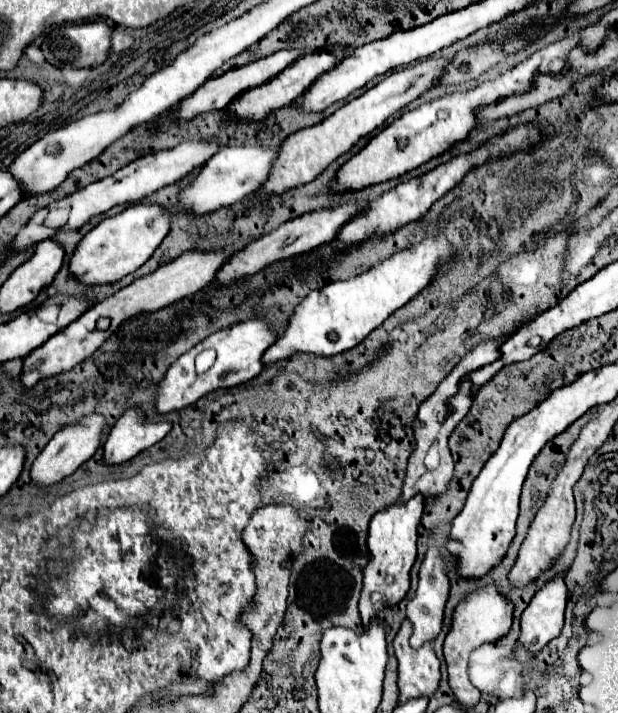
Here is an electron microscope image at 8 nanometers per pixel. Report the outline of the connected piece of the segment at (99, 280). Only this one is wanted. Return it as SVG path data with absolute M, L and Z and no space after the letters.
M133 204L133 206L127 206L121 214L101 220L77 244L69 260L69 274L87 286L113 284L125 278L127 274L135 272L155 252L161 240L167 236L169 216L171 214L163 210L161 206Z

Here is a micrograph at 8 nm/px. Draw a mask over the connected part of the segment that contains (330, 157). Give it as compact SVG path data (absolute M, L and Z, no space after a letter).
M449 58L439 60L425 60L417 66L409 66L405 70L393 72L385 80L381 80L377 86L369 88L363 96L347 102L343 108L339 108L335 114L325 118L323 122L297 130L289 138L281 142L281 158L277 158L277 166L273 166L273 176L269 176L269 182L261 186L261 190L255 190L257 200L267 200L271 196L279 196L287 190L293 190L297 186L303 186L307 182L313 182L333 160L337 160L341 154L345 154L359 138L373 132L377 126L381 126L389 116L393 116L397 110L419 98L425 90L429 90L437 76L441 74L443 66L449 62Z

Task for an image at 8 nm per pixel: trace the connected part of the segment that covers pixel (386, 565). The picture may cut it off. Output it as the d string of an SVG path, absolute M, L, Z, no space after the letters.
M413 496L405 504L393 504L377 512L369 526L369 562L363 570L363 588L359 598L361 624L367 626L381 610L399 604L409 590L409 572L417 558L417 526L423 516L423 496Z

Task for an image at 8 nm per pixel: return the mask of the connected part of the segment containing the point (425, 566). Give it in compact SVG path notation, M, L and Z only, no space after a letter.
M441 524L437 528L437 532L431 534L431 542L429 542L431 546L429 546L425 562L421 564L421 570L419 570L419 588L417 588L417 594L407 604L407 620L413 626L413 634L411 634L409 642L411 642L411 646L415 650L421 648L425 642L433 642L439 636L439 632L441 632L443 608L445 608L447 594L449 594L449 578L445 574L445 562L443 562L443 550L447 546L447 540L449 540L449 526Z

